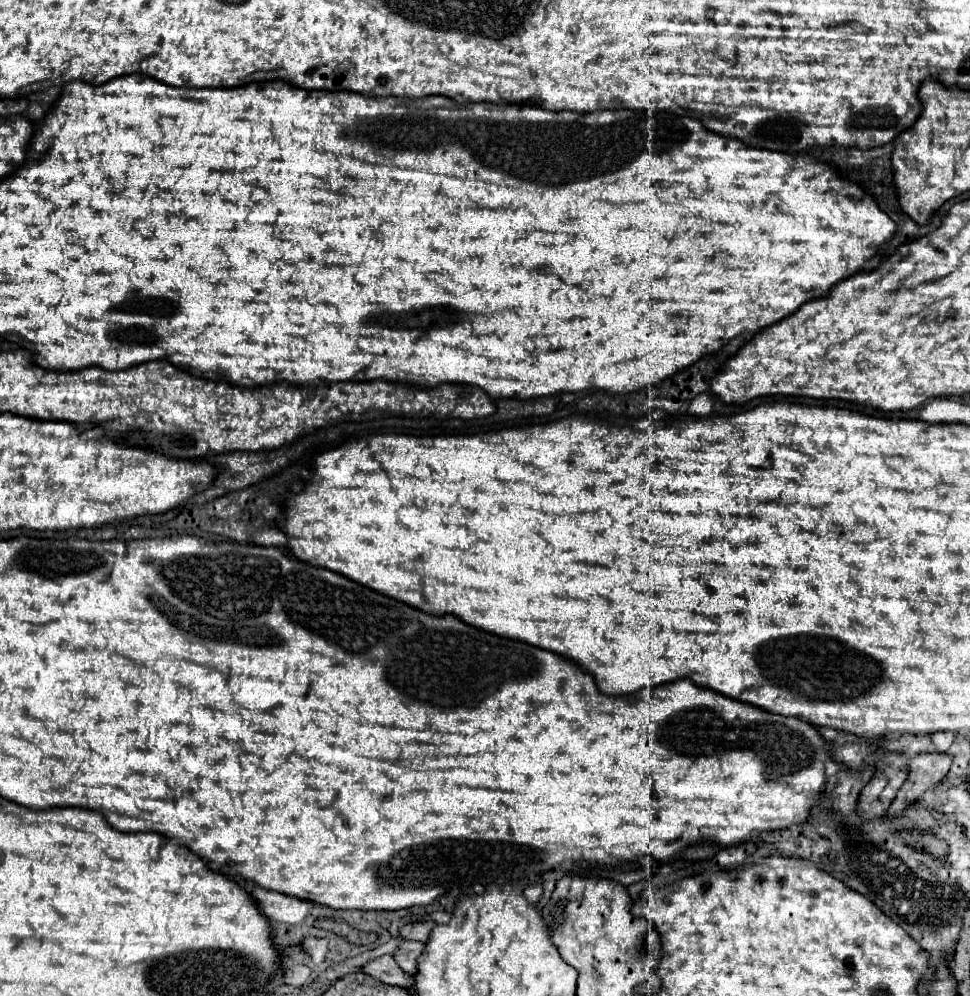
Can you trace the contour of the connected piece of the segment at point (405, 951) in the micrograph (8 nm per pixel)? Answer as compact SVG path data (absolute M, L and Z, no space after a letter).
M402 941L400 945L398 945L398 949L392 953L392 957L396 959L396 963L398 963L398 967L404 971L404 973L408 973L408 975L414 975L416 973L416 959L418 959L418 955L422 953L422 943L418 943L418 941Z

